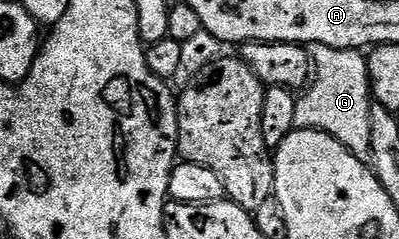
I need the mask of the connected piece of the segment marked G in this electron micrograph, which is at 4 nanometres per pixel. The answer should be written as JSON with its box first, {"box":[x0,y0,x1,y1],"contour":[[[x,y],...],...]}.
{"box":[295,44,371,161],"contour":[[[322,44],[311,48],[311,79],[298,99],[295,110],[295,129],[310,128],[335,138],[355,158],[368,161],[371,154],[371,99],[369,62],[360,51],[351,48],[332,48]]]}

